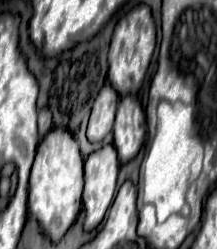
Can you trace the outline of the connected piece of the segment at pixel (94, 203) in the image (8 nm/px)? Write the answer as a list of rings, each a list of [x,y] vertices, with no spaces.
[[[111,144],[91,152],[85,158],[85,188],[83,188],[83,210],[85,230],[91,232],[103,220],[107,208],[115,198],[115,184],[119,172],[117,150]]]

